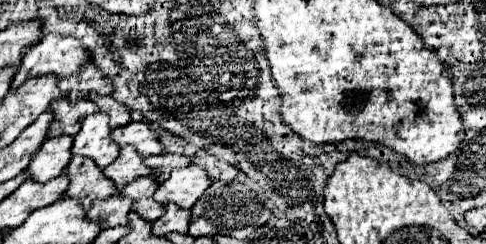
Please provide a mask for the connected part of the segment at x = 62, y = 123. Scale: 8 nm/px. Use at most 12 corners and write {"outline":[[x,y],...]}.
{"outline":[[62,97],[48,111],[58,113],[48,137],[76,135],[84,117],[100,109],[88,99],[72,105]]}

